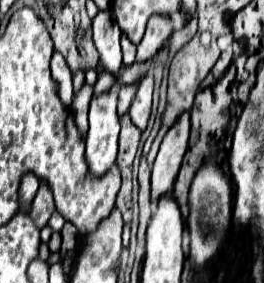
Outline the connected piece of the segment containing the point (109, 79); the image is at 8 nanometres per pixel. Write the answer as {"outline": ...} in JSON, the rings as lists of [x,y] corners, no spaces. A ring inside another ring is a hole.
{"outline":[[[100,62],[97,67],[97,72],[98,81],[96,82],[96,85],[94,85],[94,95],[99,95],[103,91],[108,91],[116,81],[115,76],[112,73],[105,71],[100,65]]]}

